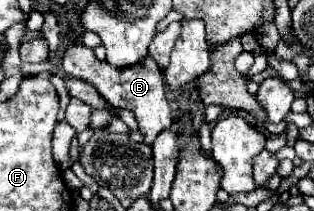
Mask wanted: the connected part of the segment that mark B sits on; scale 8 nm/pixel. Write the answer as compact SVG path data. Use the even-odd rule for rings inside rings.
M74 45L70 47L64 57L62 57L62 71L68 77L74 79L82 79L90 85L94 85L98 89L98 93L114 107L124 107L124 109L132 109L138 121L138 129L140 135L144 137L146 145L152 145L154 139L166 131L166 127L170 127L174 123L172 117L172 109L168 105L166 93L164 93L164 77L160 67L154 63L154 59L148 55L146 59L142 59L140 63L136 63L134 67L124 67L124 69L116 69L112 65L108 65L106 61L98 61L94 51L86 45Z

